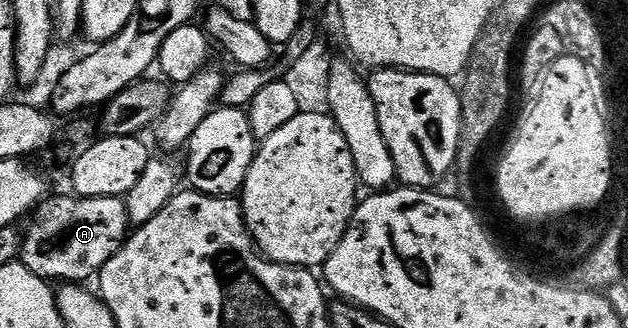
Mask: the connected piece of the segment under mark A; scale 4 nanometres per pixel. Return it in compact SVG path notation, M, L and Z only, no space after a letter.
M53 196L47 197L45 201L41 203L33 211L32 219L34 223L31 224L27 230L24 230L24 237L22 240L22 253L20 255L20 261L31 269L32 272L38 277L42 277L50 284L86 284L90 281L97 279L98 273L104 268L104 264L108 264L108 260L112 260L112 256L116 256L116 252L120 252L120 248L124 245L127 238L132 233L132 225L129 220L128 208L126 207L125 197L113 198L112 196L100 196L99 198L79 198L77 196L69 196L70 198L53 198Z

